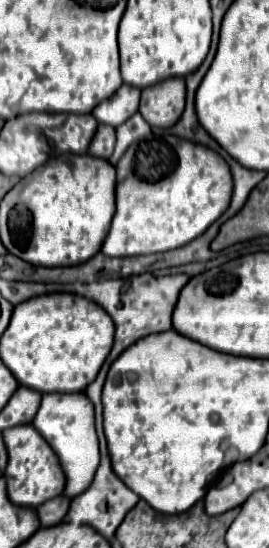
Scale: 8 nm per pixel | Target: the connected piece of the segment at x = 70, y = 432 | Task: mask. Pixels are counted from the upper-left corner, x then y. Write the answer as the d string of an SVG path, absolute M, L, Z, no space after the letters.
M46 393L42 395L42 405L32 421L42 437L46 437L48 445L56 451L62 469L66 473L66 497L76 497L86 491L94 473L100 465L98 437L94 429L94 405L86 397L86 393Z

